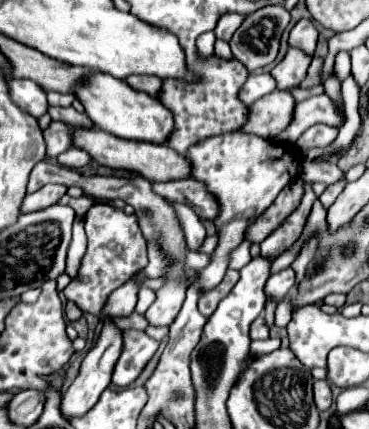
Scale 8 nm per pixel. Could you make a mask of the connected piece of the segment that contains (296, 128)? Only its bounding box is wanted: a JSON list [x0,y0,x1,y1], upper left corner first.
[274,95,346,143]

